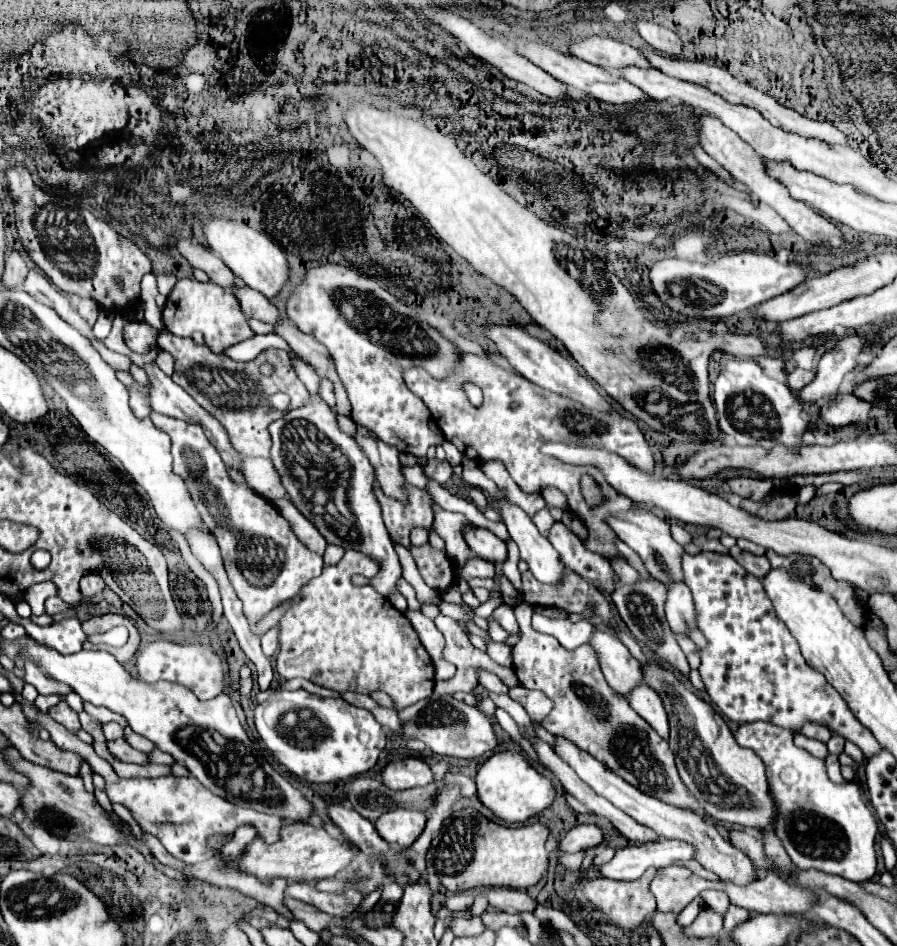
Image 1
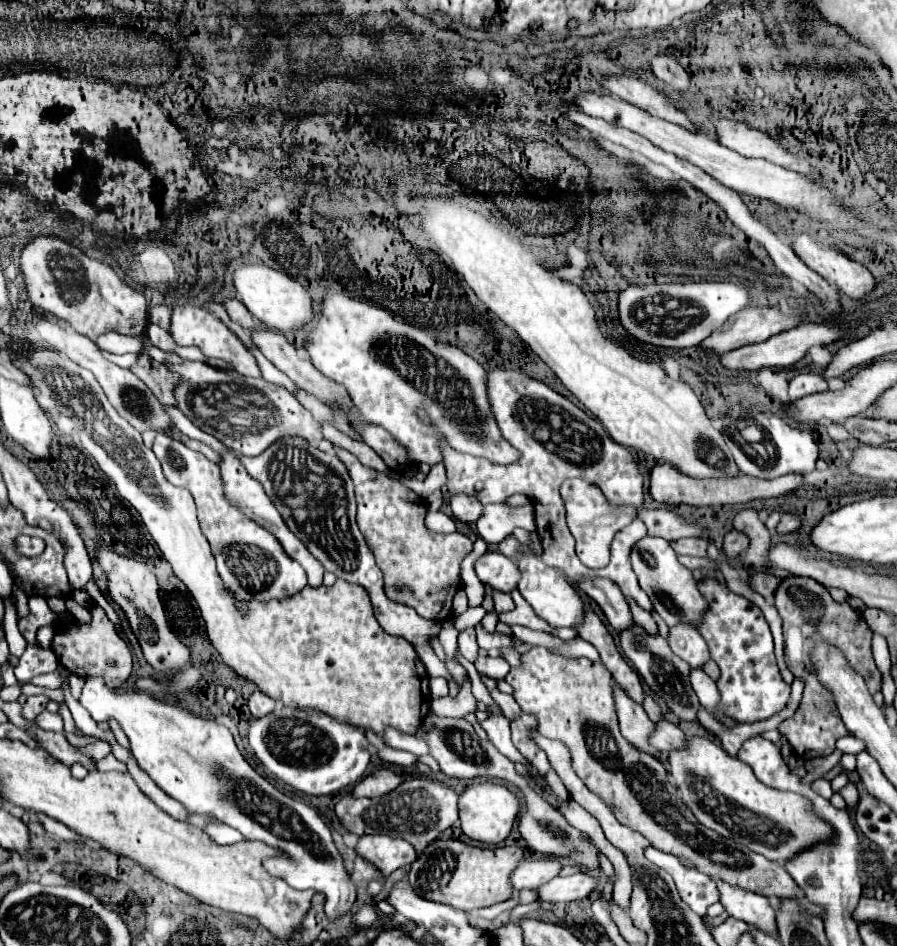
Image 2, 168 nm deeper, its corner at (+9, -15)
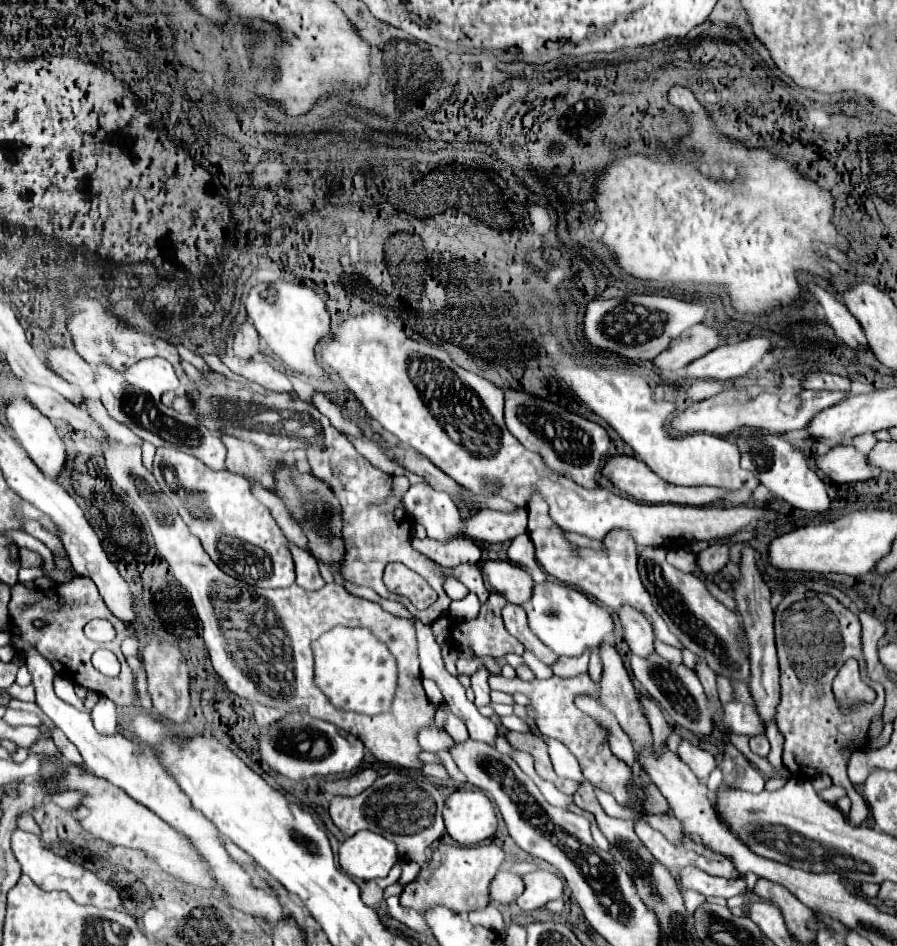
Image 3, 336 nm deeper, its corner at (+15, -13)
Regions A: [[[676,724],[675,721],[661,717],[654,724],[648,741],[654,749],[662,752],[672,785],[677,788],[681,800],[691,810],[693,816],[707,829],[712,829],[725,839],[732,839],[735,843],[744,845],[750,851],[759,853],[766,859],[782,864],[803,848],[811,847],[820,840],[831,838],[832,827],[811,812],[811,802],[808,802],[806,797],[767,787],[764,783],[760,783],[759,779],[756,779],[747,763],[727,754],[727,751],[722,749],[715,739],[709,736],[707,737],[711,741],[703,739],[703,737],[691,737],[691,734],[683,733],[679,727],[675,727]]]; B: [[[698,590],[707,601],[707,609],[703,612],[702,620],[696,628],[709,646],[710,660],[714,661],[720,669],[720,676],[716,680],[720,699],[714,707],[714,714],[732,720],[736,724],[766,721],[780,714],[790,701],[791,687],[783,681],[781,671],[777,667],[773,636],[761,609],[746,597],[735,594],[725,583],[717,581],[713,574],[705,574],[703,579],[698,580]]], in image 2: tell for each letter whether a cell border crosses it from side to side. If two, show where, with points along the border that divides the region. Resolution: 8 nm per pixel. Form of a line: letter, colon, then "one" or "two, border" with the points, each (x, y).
A: two, border (688, 734), (685, 737), (685, 744), (682, 748), (671, 749), (663, 755)
B: one

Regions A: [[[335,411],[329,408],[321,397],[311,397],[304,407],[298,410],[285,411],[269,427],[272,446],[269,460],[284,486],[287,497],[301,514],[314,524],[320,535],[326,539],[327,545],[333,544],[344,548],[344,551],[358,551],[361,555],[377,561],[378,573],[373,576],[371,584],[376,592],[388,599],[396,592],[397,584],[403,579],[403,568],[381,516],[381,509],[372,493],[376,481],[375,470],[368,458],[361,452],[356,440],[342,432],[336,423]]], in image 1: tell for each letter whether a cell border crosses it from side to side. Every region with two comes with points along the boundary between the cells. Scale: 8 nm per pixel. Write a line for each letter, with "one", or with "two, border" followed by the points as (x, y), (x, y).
A: one

